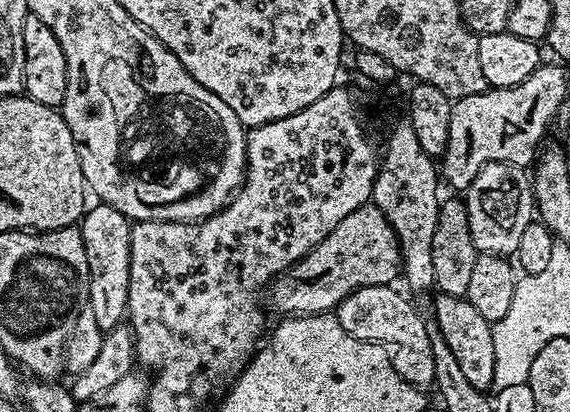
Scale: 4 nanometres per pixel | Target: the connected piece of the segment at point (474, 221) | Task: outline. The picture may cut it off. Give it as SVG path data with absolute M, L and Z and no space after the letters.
M489 162L471 180L463 199L467 208L468 223L474 246L482 254L516 255L519 239L527 224L535 220L533 184L530 175L522 167L509 162Z

